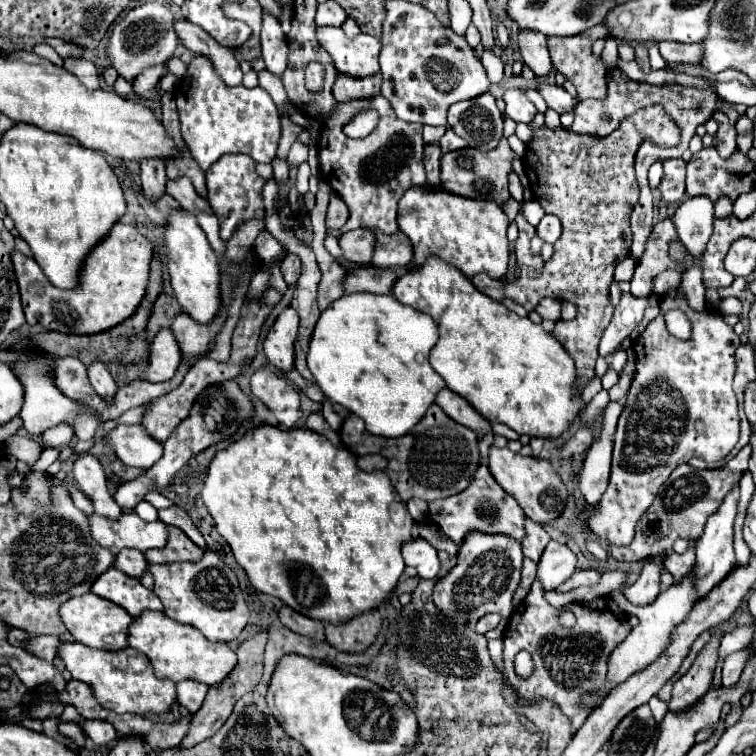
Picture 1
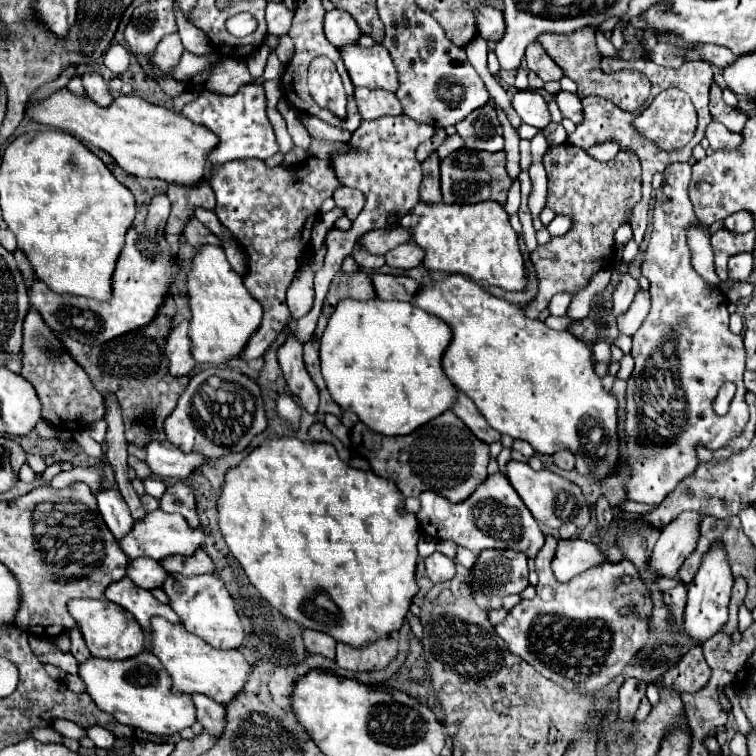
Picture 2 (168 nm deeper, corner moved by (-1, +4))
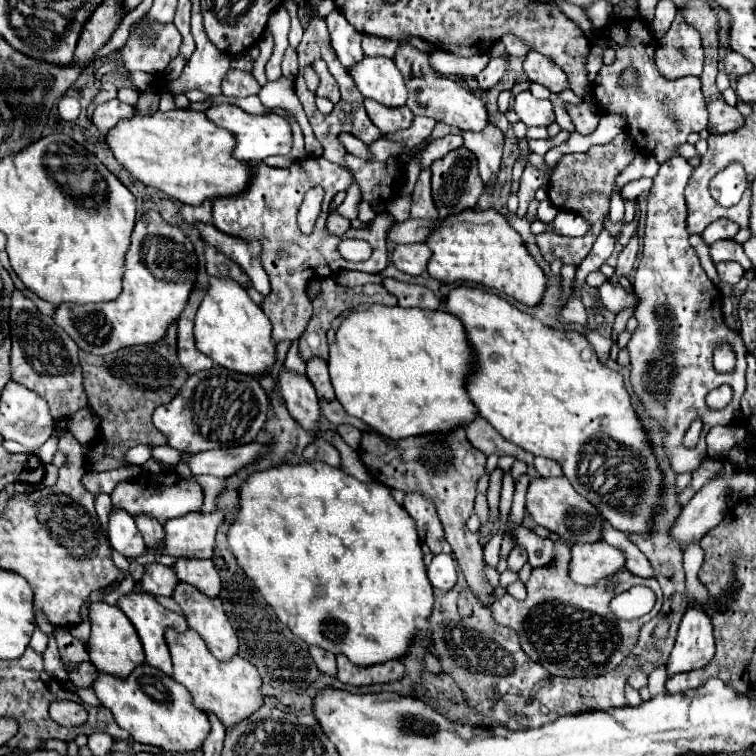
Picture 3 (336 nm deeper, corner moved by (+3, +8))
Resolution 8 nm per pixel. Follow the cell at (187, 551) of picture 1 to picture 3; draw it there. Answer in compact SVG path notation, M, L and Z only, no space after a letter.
M178 558L174 572L178 574L180 582L192 584L198 590L202 590L206 596L216 598L222 590L220 576L212 564L212 560L200 560L200 558Z

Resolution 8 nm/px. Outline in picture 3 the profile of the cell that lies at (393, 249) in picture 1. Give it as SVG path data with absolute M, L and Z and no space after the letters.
M398 244L392 254L392 264L412 276L420 276L426 272L426 264L432 252L426 244Z

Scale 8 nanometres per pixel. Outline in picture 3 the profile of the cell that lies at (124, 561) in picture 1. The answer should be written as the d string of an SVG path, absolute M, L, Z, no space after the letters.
M148 564L144 578L142 578L142 588L152 594L152 596L172 596L174 588L178 584L178 576L172 568L166 568L162 564Z

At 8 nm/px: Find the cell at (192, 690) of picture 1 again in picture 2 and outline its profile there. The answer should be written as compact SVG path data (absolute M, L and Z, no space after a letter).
M192 694L192 702L196 706L196 720L214 736L220 736L224 730L224 714L226 708L216 700L204 694Z

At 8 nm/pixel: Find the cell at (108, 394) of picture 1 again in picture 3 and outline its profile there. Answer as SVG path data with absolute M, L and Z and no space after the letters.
M136 518L138 530L144 536L144 542L150 550L160 550L162 542L164 542L164 528L160 522L156 522L154 518Z

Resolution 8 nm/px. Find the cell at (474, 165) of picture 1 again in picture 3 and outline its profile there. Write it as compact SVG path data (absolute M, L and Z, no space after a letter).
M460 148L454 152L448 152L444 158L436 160L430 166L432 172L432 200L436 204L436 210L440 218L448 218L454 214L460 214L462 210L476 208L476 202L484 190L484 182L480 182L478 176L478 162L476 156L468 148Z

